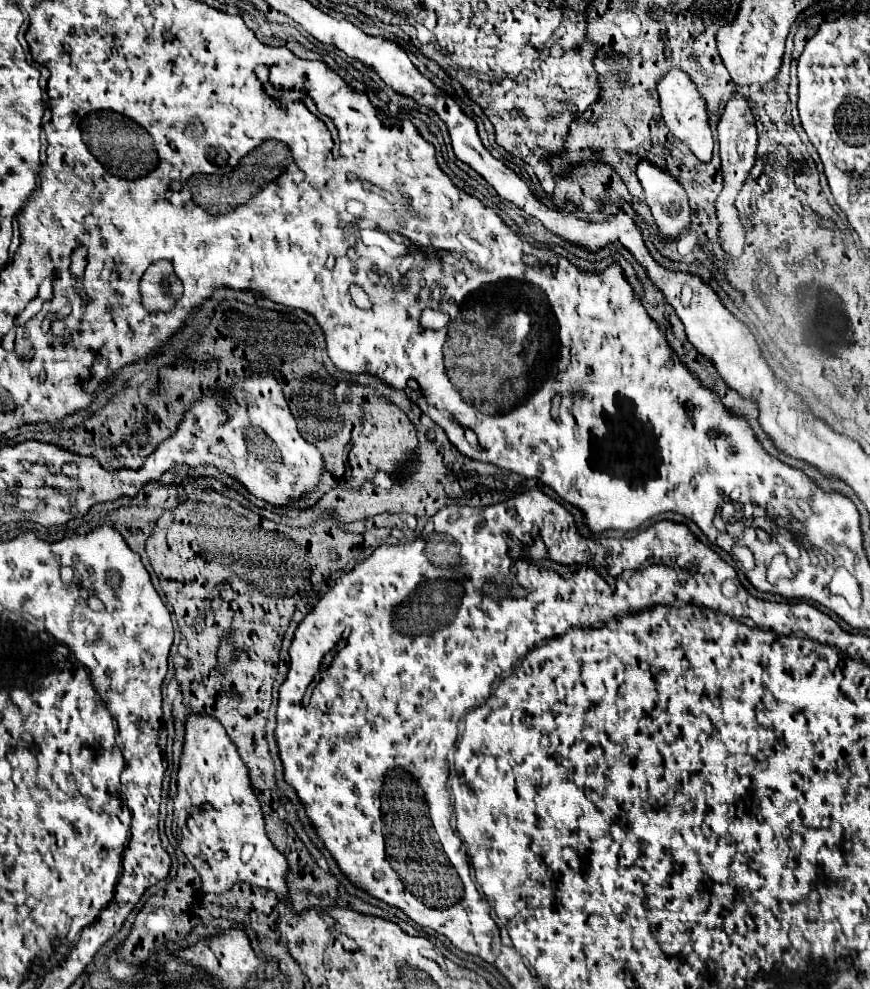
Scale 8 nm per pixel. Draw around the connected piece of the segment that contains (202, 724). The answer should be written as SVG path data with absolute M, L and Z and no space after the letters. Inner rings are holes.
M191 714L187 718L187 734L183 746L181 768L177 774L177 798L175 798L175 814L173 814L173 836L191 862L191 866L203 878L205 892L227 892L235 882L249 882L253 886L261 886L273 890L277 896L287 896L287 860L281 852L275 850L271 840L265 834L265 820L261 814L261 806L253 788L249 784L247 766L239 760L237 748L229 742L225 728L209 716Z

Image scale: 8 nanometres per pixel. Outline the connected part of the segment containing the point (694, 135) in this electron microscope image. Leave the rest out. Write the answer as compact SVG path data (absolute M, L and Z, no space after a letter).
M669 70L659 82L657 92L661 98L663 120L669 126L669 130L673 130L673 134L691 148L691 152L697 156L699 162L709 162L713 152L713 134L707 122L707 108L701 94L697 94L697 88L693 88L689 76L681 70Z

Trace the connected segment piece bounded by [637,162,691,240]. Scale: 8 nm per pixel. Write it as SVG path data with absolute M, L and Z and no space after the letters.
M639 162L637 178L643 186L645 202L651 208L655 224L661 236L665 236L663 240L673 240L691 222L691 208L685 190L675 178L649 162Z

